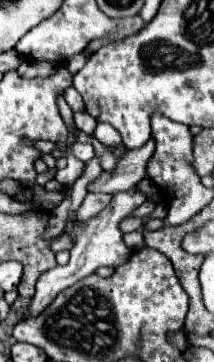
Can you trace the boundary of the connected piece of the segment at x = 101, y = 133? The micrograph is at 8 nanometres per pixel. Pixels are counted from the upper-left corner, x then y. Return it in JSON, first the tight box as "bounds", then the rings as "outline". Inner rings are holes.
{"bounds":[94,123,124,149],"outline":[[[98,123],[94,137],[96,137],[102,145],[106,145],[106,147],[110,147],[110,149],[116,149],[116,147],[122,147],[122,145],[124,145],[120,133],[118,133],[112,125],[102,125],[102,123]]]}

